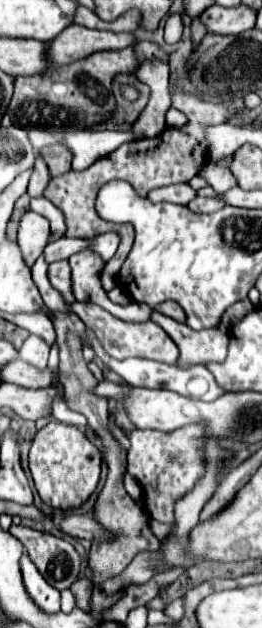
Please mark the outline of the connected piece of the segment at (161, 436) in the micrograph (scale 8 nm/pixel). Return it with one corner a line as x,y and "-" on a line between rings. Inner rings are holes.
189,424
173,432
135,428
127,434
127,438
131,442
127,472
141,484
147,512
159,522
173,524
175,500
181,498
187,490
191,490
193,484
203,474
203,462
201,462
201,450
199,450
203,444
201,424

